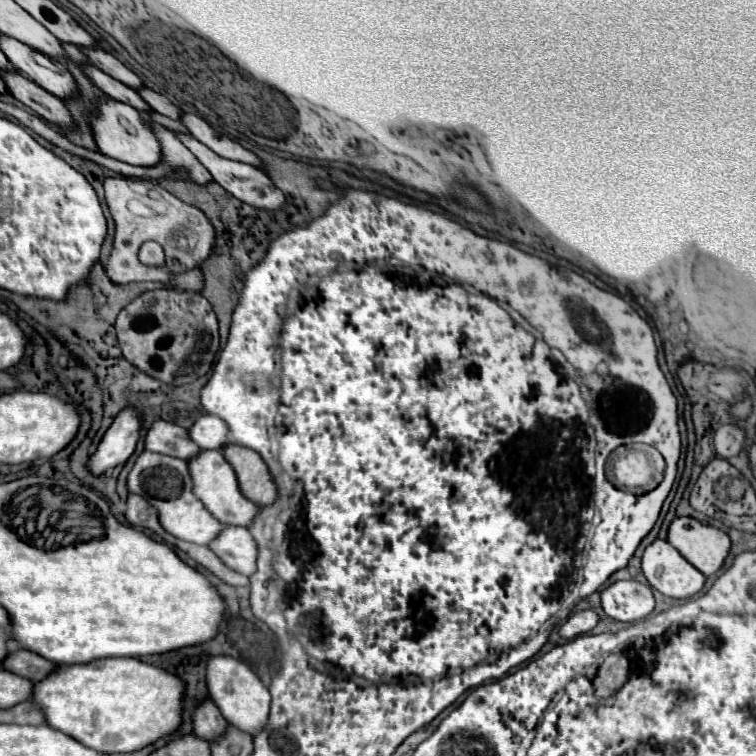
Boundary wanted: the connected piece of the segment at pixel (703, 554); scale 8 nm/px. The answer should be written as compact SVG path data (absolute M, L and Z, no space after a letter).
M677 517L667 529L667 541L705 577L719 571L727 553L729 537L691 517Z

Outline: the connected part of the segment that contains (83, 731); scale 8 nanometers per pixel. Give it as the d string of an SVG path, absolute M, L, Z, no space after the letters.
M107 657L101 661L91 661L87 665L55 667L53 673L49 673L43 681L33 683L31 701L43 711L45 721L51 729L67 733L75 741L101 753L131 753L143 749L149 743L155 743L159 737L179 727L181 697L183 683L167 671L131 657Z

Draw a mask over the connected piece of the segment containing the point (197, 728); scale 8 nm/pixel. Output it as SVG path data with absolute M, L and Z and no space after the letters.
M203 699L193 711L193 733L207 739L209 743L221 737L227 721L221 717L221 711L213 705L211 699Z

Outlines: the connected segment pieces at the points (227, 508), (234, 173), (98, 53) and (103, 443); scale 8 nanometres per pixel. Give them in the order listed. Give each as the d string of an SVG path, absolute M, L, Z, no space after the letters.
M201 449L201 453L197 453L195 457L187 459L187 469L191 473L193 479L193 495L207 507L207 511L223 523L231 523L231 525L249 525L251 519L255 517L255 513L259 511L259 505L253 505L251 501L247 501L237 487L235 481L235 473L231 469L231 465L223 459L223 455L219 451L213 449Z
M175 133L175 137L179 137L179 141L199 159L199 163L211 173L213 181L217 185L221 185L227 193L231 193L233 197L237 197L237 199L241 199L241 201L245 201L253 207L259 207L259 209L279 209L285 203L285 195L279 189L273 187L269 177L259 167L245 165L245 163L239 163L239 161L231 161L231 159L223 159L223 157L215 155L211 149L207 149L205 145L201 145L199 141L195 141L191 135Z
M79 47L79 49L97 69L101 69L103 73L109 73L113 79L117 79L129 87L135 87L135 89L143 87L143 81L133 71L129 71L119 59L105 53L103 49L95 49L95 47Z
M125 409L117 415L111 427L105 431L103 439L99 441L95 453L89 455L85 467L93 477L103 475L105 471L123 465L141 437L141 417L135 409Z

